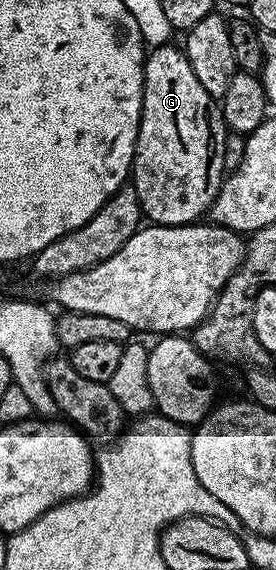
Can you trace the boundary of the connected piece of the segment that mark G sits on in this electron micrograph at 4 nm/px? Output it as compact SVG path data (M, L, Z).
M174 43L145 54L142 114L134 144L132 184L147 222L193 225L213 205L224 180L224 147L228 132L219 102L200 87L192 63Z

